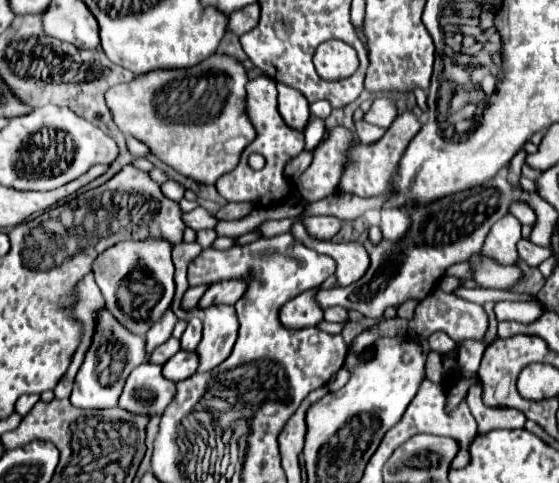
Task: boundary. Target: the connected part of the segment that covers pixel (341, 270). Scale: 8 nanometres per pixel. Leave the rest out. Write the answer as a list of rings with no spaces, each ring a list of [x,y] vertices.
[[[302,222],[294,224],[294,228],[290,228],[290,234],[294,236],[294,240],[306,244],[306,248],[310,248],[318,254],[326,254],[336,260],[334,276],[338,280],[338,286],[354,284],[364,276],[370,265],[368,252],[360,242],[336,244],[330,240],[312,240],[306,234],[306,228],[302,226]]]

